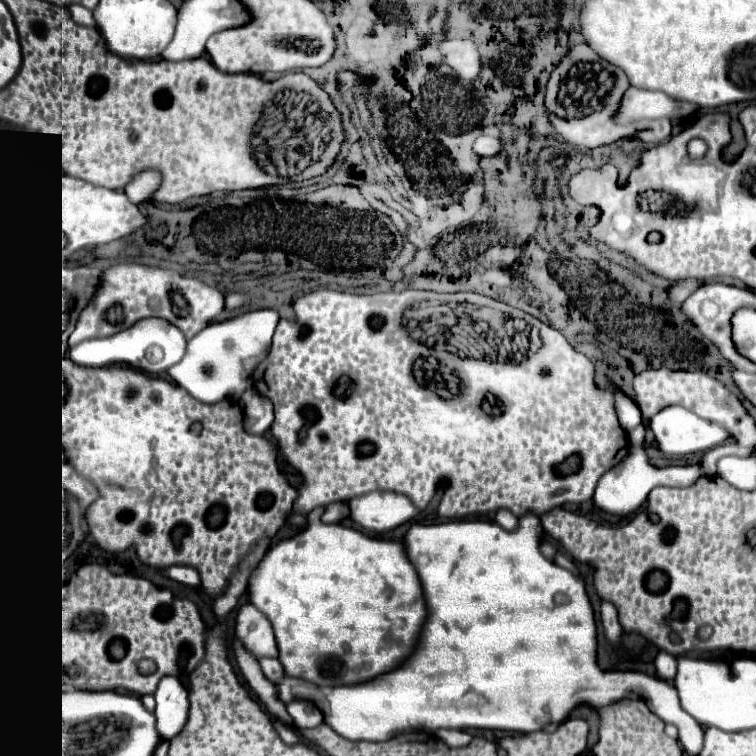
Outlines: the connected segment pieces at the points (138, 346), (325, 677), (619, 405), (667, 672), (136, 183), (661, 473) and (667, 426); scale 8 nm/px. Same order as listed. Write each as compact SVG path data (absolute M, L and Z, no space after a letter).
M144 318L138 320L134 326L116 332L108 338L92 338L84 340L82 344L74 346L70 350L70 360L80 366L110 366L110 364L126 364L142 372L166 372L172 364L176 364L186 350L186 338L184 334L162 318Z
M314 522L304 532L296 534L292 538L280 540L276 546L272 546L248 578L248 598L250 598L250 604L254 604L258 610L262 610L266 614L266 618L270 620L270 624L274 628L274 636L276 636L278 652L280 652L278 660L282 662L286 676L304 678L304 680L320 684L320 686L324 686L324 684L330 684L330 686L354 684L354 682L358 684L358 682L372 680L380 672L388 672L388 670L396 668L412 652L412 648L418 640L420 628L426 620L426 604L424 604L424 598L422 598L422 586L420 586L420 580L418 580L418 574L414 572L414 566L406 560L404 548L396 542L368 538L362 532L358 532L354 528L348 528L348 526L342 526L342 524Z
M614 392L614 406L616 406L616 414L618 414L618 420L622 424L622 430L630 432L634 430L642 420L640 420L640 410L638 406L634 404L632 398L628 398L624 392Z
M660 652L660 654L656 656L656 660L654 660L654 666L656 666L656 676L658 676L658 678L662 678L662 680L666 680L666 682L672 682L672 680L674 680L678 662L676 662L676 658L674 658L672 654Z
M146 170L134 176L134 180L124 188L124 192L134 204L140 204L152 198L152 192L158 188L158 184L160 184L160 174L154 170Z
M636 446L630 450L630 454L626 456L626 460L622 460L618 466L610 468L596 486L594 492L594 504L610 514L630 514L634 512L646 498L648 492L654 486L690 486L694 482L694 478L698 480L702 476L702 468L700 466L668 466L668 468L654 468L644 452L644 446Z
M672 406L658 412L652 418L650 428L656 436L658 448L666 454L678 456L710 450L730 438L724 428L698 418L682 406Z

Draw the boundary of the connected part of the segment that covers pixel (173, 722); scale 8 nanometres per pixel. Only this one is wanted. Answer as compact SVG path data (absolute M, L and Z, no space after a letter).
M164 676L160 680L154 712L158 716L158 732L162 732L164 740L182 730L188 716L188 690L178 676Z

